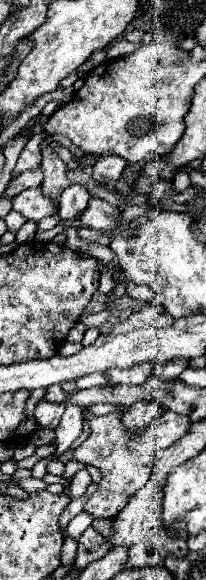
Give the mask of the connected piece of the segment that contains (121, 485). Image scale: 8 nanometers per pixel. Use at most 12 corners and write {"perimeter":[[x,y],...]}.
{"perimeter":[[172,411],[136,439],[116,413],[88,413],[74,459],[102,481],[84,505],[114,517],[150,479],[156,453],[190,429]]}

